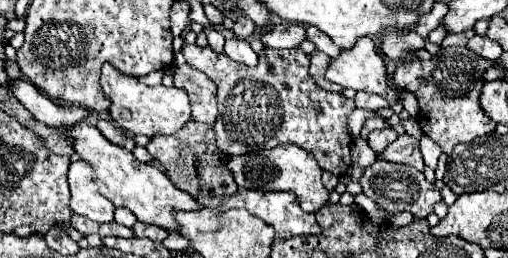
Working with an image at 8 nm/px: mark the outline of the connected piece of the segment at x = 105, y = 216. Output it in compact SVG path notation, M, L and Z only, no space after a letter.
M71 162L69 166L69 190L71 210L95 222L113 222L115 206L109 202L93 182L93 170L87 162Z

